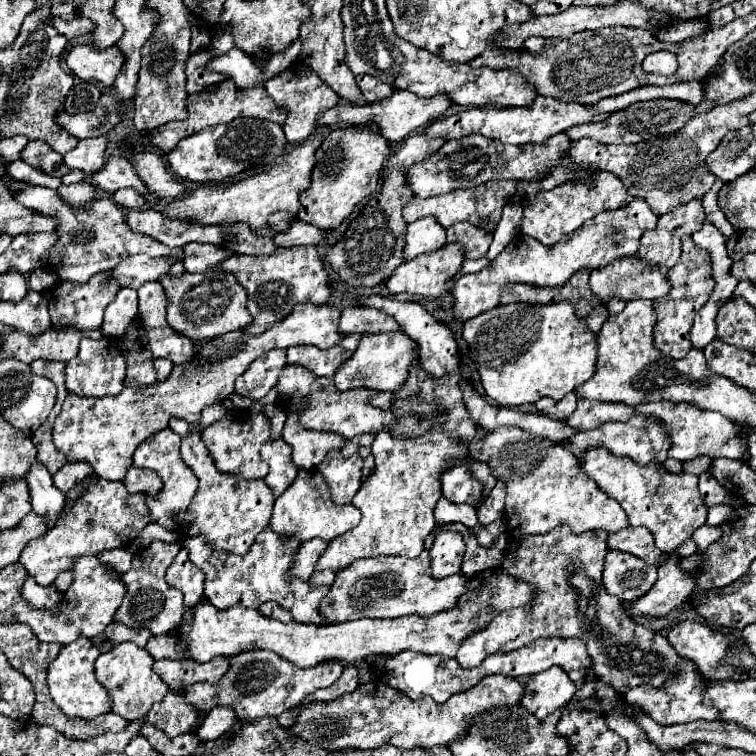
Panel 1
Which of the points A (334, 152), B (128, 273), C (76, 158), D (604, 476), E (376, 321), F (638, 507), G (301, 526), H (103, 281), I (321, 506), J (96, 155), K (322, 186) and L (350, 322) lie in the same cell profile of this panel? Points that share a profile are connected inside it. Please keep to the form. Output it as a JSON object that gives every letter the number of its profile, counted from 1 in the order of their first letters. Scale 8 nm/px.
{"A":1,"B":2,"C":3,"D":4,"E":5,"F":4,"G":6,"H":7,"I":6,"J":3,"K":1,"L":5}

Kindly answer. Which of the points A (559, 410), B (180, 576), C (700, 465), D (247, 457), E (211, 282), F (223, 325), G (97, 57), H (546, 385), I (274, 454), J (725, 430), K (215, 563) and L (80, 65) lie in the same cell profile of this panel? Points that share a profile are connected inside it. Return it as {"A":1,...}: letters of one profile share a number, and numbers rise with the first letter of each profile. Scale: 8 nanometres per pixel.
{"A":1,"B":2,"C":3,"D":4,"E":5,"F":5,"G":6,"H":7,"I":8,"J":9,"K":10,"L":6}

